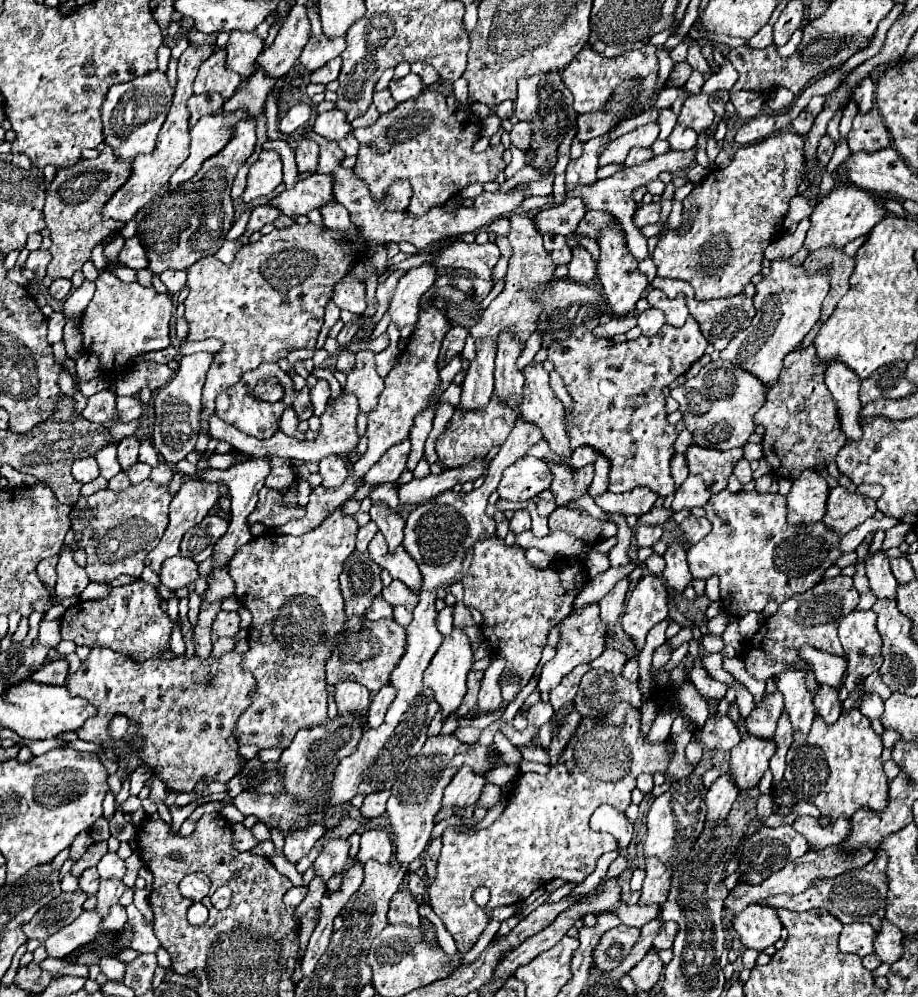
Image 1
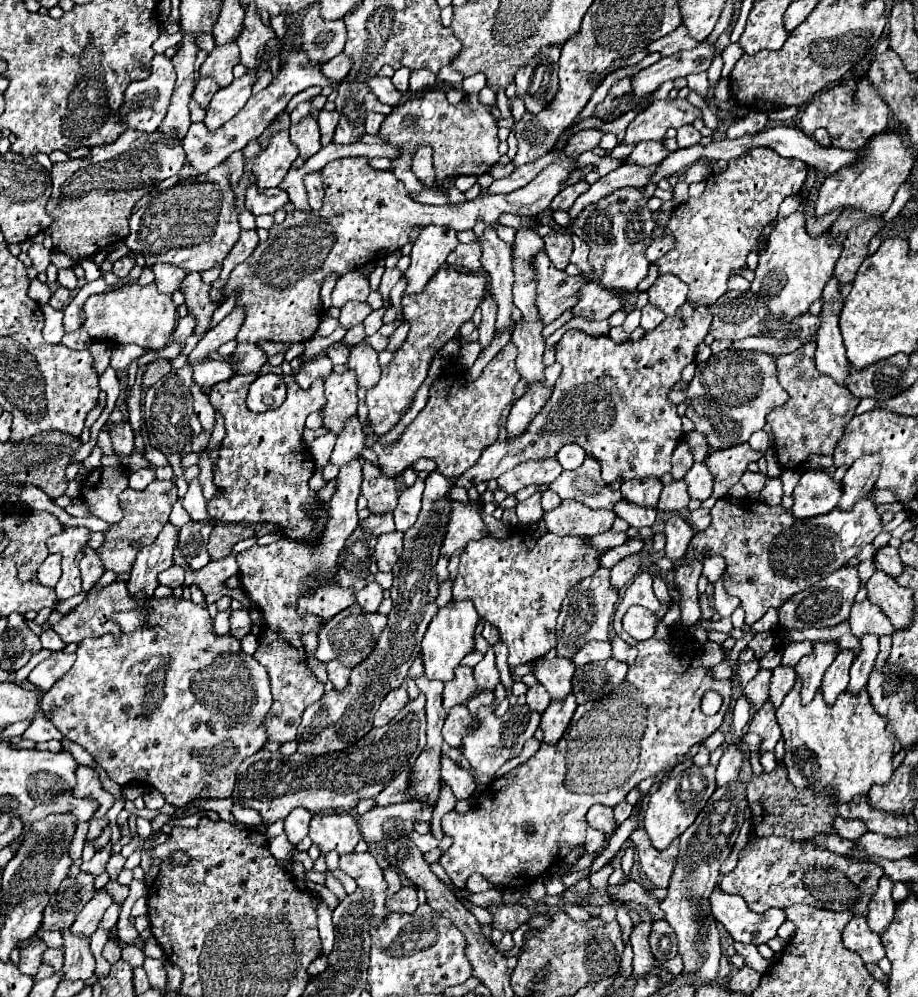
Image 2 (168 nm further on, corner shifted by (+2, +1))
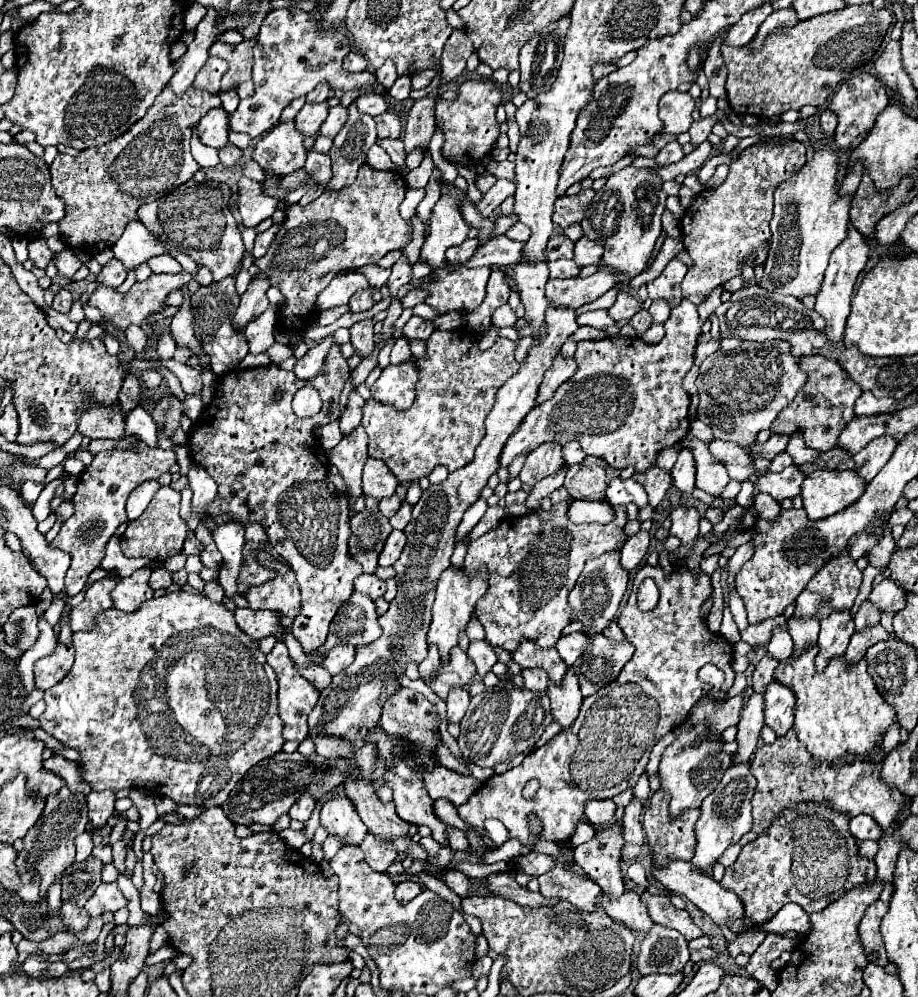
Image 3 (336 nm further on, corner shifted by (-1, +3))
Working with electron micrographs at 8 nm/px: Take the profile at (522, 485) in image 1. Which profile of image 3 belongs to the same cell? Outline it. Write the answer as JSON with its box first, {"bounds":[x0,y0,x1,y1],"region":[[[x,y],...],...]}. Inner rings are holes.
{"bounds":[520,444,564,486],"region":[[[540,444],[536,450],[532,450],[520,470],[520,480],[522,484],[534,486],[542,478],[558,472],[564,466],[562,458],[562,446],[558,444]]]}

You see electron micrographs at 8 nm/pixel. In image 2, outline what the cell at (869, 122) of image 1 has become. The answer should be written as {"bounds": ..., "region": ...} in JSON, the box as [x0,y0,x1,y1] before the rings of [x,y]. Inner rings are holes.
{"bounds":[801,78,889,150],"region":[[[849,78],[829,88],[827,92],[817,94],[801,114],[801,130],[807,136],[813,136],[817,128],[825,128],[829,132],[831,144],[843,150],[859,150],[863,148],[875,134],[883,132],[889,124],[885,100],[877,94],[877,88],[867,78]]]}

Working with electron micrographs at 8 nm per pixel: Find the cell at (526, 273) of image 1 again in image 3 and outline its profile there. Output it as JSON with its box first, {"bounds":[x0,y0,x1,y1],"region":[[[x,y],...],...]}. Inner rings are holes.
{"bounds":[546,270,618,308],"region":[[[598,270],[588,278],[550,278],[546,284],[546,298],[554,308],[578,308],[602,296],[616,286],[616,282],[618,276],[608,270]]]}

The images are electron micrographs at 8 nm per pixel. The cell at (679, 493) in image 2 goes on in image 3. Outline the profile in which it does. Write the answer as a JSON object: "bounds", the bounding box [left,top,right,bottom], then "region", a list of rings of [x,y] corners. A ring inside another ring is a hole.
{"bounds":[672,450,694,494],"region":[[[680,450],[680,456],[678,456],[678,462],[674,464],[672,468],[672,484],[676,486],[678,492],[682,494],[692,494],[694,490],[694,458],[692,458],[692,452],[690,450]]]}

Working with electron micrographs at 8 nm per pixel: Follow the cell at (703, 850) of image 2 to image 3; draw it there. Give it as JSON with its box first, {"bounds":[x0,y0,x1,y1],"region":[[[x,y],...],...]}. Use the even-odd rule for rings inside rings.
{"bounds":[690,764,756,870],"region":[[[732,764],[724,772],[716,790],[702,802],[700,818],[694,824],[696,850],[694,850],[694,858],[690,860],[694,868],[698,870],[712,868],[728,846],[736,844],[746,832],[750,832],[752,828],[750,798],[754,794],[754,788],[756,788],[756,778],[750,772],[750,764]]]}

